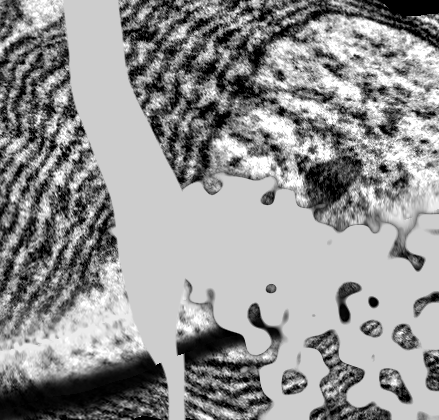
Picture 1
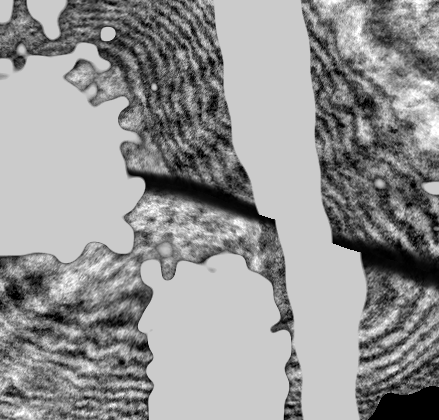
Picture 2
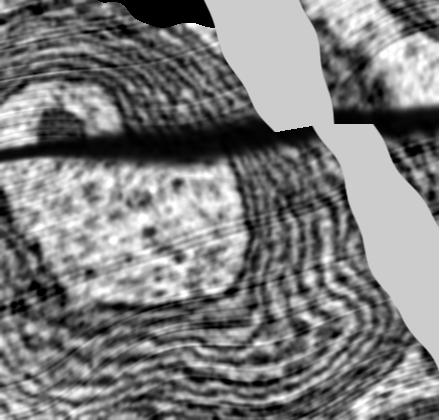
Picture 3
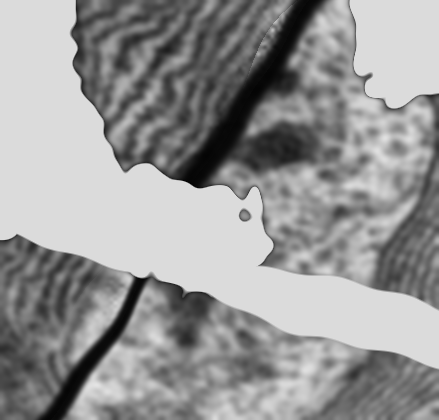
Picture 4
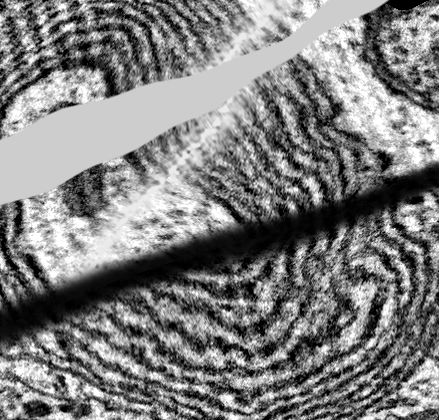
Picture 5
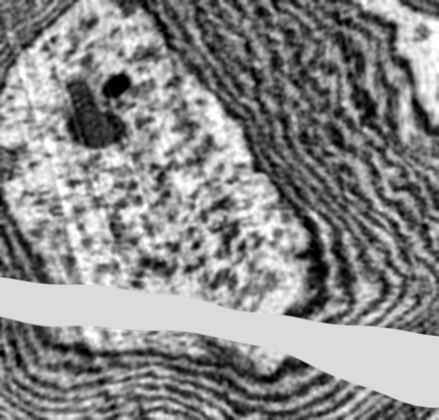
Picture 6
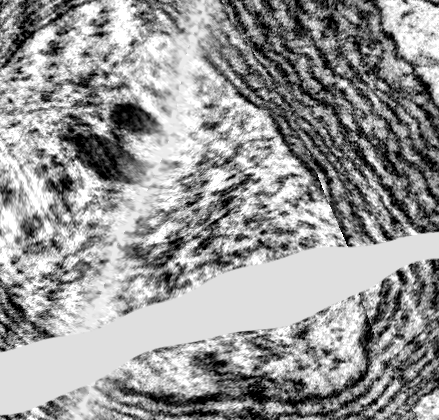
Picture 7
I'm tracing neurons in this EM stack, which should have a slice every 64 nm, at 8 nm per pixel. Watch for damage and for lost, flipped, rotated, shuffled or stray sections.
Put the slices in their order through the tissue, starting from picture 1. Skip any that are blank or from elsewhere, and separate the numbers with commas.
1, 4, 7, 6, 2, 3, 5

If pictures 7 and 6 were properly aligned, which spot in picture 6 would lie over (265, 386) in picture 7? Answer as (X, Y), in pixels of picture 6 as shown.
(235, 375)

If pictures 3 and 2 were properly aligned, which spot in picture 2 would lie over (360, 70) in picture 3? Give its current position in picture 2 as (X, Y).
(354, 89)

